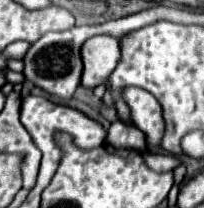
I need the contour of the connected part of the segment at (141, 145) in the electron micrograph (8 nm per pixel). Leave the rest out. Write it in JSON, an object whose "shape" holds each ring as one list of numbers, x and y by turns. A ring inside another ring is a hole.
{"shape":[[113,121,109,131,107,131,107,143,113,147,123,147,123,149,135,149,139,153,147,151,147,141,145,133,141,129,135,129,123,121]]}

